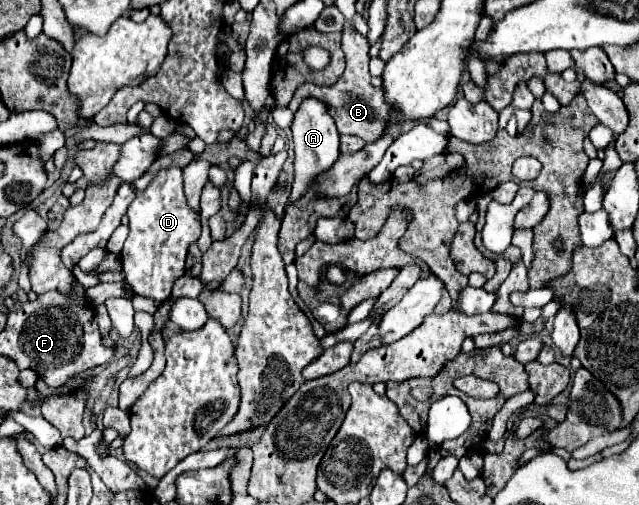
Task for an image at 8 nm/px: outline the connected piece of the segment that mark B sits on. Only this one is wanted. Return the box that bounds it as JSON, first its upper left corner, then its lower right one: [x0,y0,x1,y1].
[289,20,393,142]

